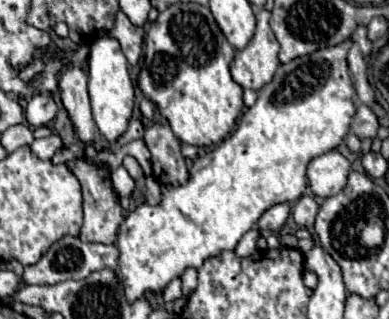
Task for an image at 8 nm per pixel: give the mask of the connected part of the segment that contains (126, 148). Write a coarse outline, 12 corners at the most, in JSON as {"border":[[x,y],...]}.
{"border":[[132,140],[112,154],[108,166],[134,156],[146,176],[152,176],[150,152],[144,140]]}

